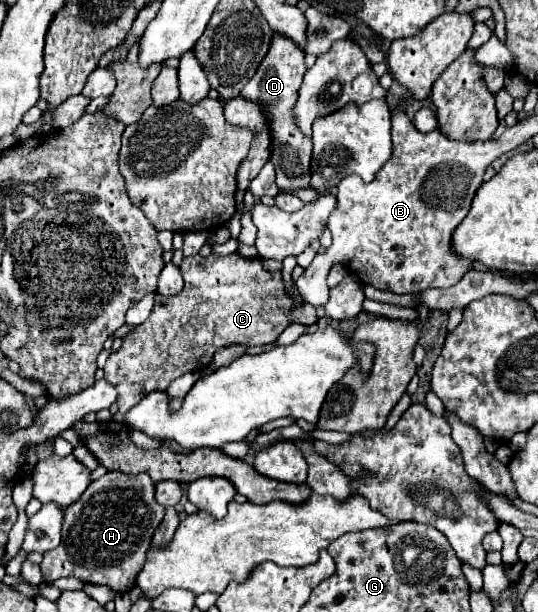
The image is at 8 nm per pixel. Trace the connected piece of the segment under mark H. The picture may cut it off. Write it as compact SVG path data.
M104 473L92 481L78 501L64 509L62 543L58 549L44 553L40 563L44 581L54 583L60 577L76 577L84 583L106 585L116 593L130 591L162 517L164 509L154 499L154 483L146 473Z

